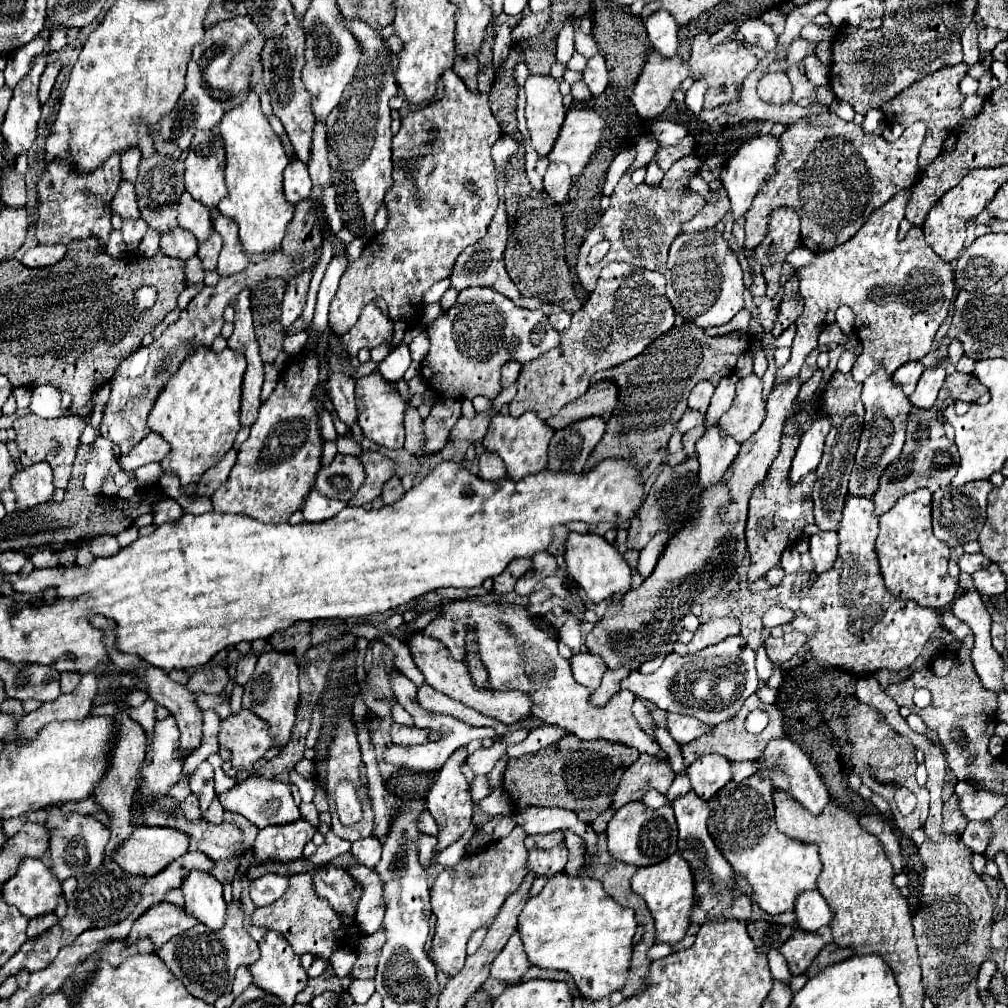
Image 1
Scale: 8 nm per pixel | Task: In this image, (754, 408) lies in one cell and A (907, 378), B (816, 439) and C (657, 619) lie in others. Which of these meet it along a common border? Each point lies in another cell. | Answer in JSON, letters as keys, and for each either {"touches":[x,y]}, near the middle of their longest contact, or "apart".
{"A":"apart","B":"apart","C":{"touches":[759,425]}}

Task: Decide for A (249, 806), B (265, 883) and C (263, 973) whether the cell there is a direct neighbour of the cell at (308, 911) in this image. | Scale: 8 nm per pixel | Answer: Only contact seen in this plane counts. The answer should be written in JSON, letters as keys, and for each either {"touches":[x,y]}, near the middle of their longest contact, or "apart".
{"A":"apart","B":{"touches":[278,898]},"C":{"touches":[286,939]}}

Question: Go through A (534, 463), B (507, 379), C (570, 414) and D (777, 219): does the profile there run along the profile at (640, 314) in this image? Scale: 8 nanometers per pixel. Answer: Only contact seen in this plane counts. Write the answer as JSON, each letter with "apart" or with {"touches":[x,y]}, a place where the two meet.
{"A":{"touches":[529,410]},"B":{"touches":[519,373]},"C":{"touches":[568,402]},"D":"apart"}

